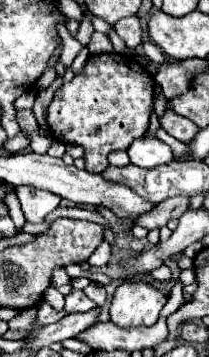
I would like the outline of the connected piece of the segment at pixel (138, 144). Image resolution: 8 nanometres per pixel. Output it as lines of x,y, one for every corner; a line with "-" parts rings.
150,135
134,139
132,145
128,147
128,155
134,165
146,167
146,169
172,161
172,149
160,139
150,137

